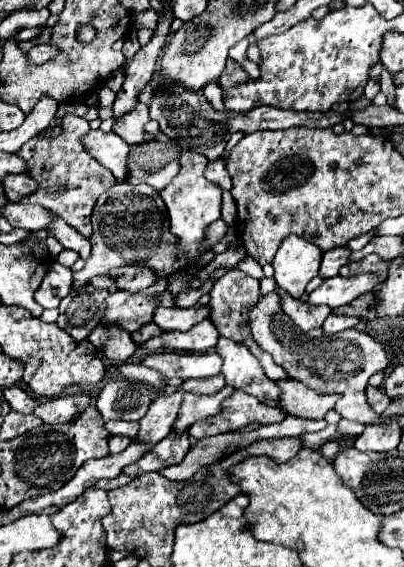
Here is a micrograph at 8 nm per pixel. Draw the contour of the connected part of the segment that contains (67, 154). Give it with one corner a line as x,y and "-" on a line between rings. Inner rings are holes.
65,114
65,116
61,116
61,118
55,118
55,120
49,124
49,128
53,128
53,126
61,126
63,132
61,132
59,136
51,136
51,138
39,134
39,136
35,136
33,140
25,142
23,148
17,152
17,156
21,156
21,158
25,160
25,164
27,164
27,174
29,174
29,176
35,180
35,184
37,184
37,190
35,190
31,196
25,196
25,198
19,200
19,202
43,206
45,210
49,210
49,212
61,216
67,224
71,224
73,228
77,228
85,238
89,238
89,236
91,236
91,210
93,210
97,198
99,198
103,192
107,192
117,180
115,180
115,176
113,176
105,166
97,164
97,160
93,160
93,158
81,148
81,136
83,136
85,132
89,132
89,122
87,122
85,118
79,118
79,116
75,116
75,114

